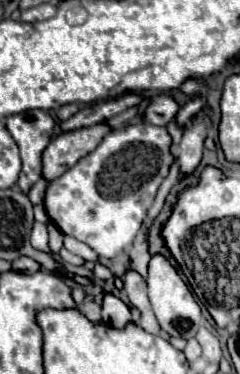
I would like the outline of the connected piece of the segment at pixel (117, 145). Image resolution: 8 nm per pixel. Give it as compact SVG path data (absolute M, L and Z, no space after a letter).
M138 122L122 130L108 132L94 152L80 158L76 166L72 166L60 178L48 184L44 196L44 208L50 220L58 226L62 234L74 236L76 240L96 250L100 258L116 258L128 246L132 246L138 228L142 226L142 220L146 218L146 212L154 202L156 190L160 188L162 180L168 176L168 170L174 162L170 146L172 146L172 136L168 134L166 126Z

